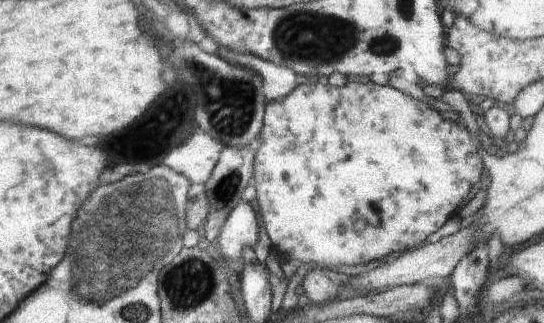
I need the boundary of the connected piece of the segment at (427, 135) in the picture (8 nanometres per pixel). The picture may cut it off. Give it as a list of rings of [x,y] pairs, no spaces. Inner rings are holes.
[[[346,82],[343,88],[335,86],[323,86],[323,84],[304,84],[295,88],[285,100],[281,102],[268,102],[264,108],[265,120],[261,130],[261,146],[256,144],[254,156],[254,175],[257,204],[263,218],[263,224],[271,242],[279,242],[281,250],[297,250],[297,254],[303,254],[307,264],[325,264],[329,269],[337,266],[357,266],[366,264],[371,260],[381,260],[393,252],[403,253],[416,249],[425,243],[433,232],[439,230],[450,217],[454,216],[461,208],[459,204],[465,200],[469,190],[481,180],[484,164],[478,153],[480,146],[477,139],[469,134],[467,127],[458,125],[455,121],[443,120],[437,110],[429,108],[426,100],[413,100],[407,94],[395,90],[389,86],[375,86],[375,83]],[[355,220],[367,222],[365,232],[355,231]]]

